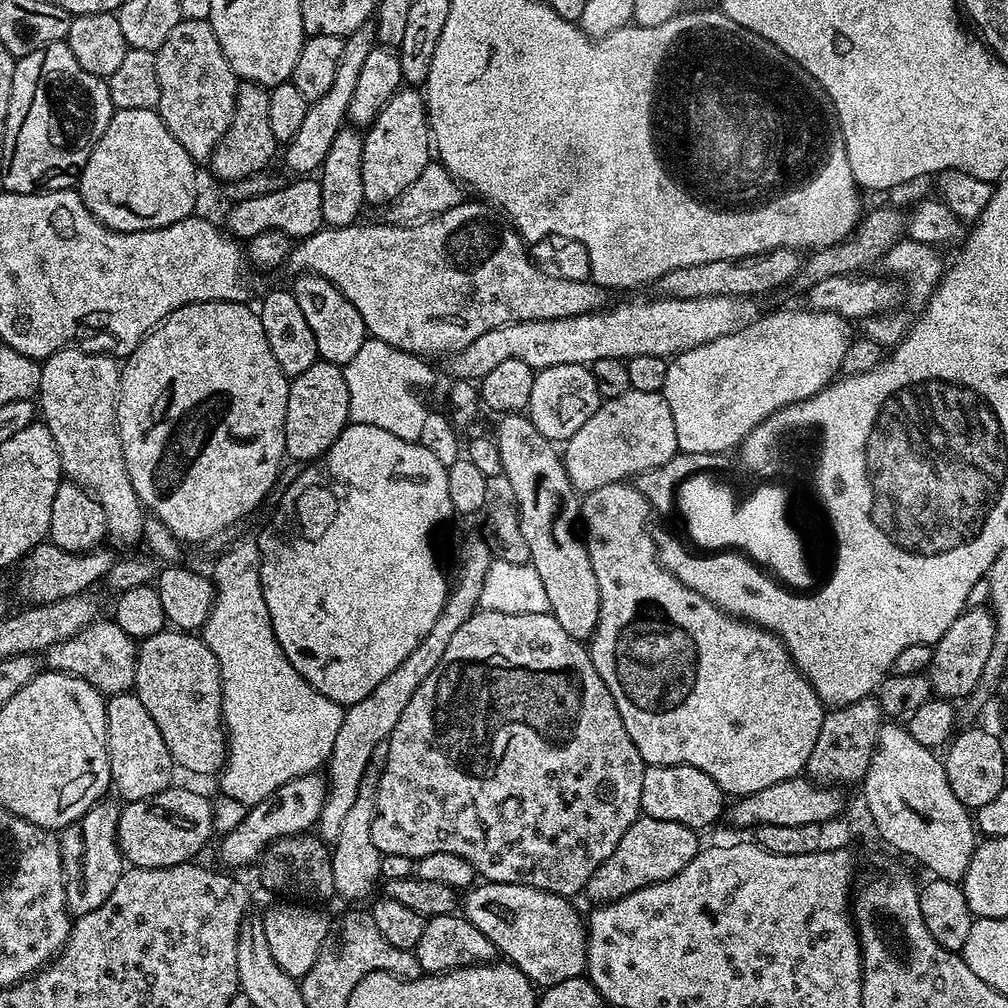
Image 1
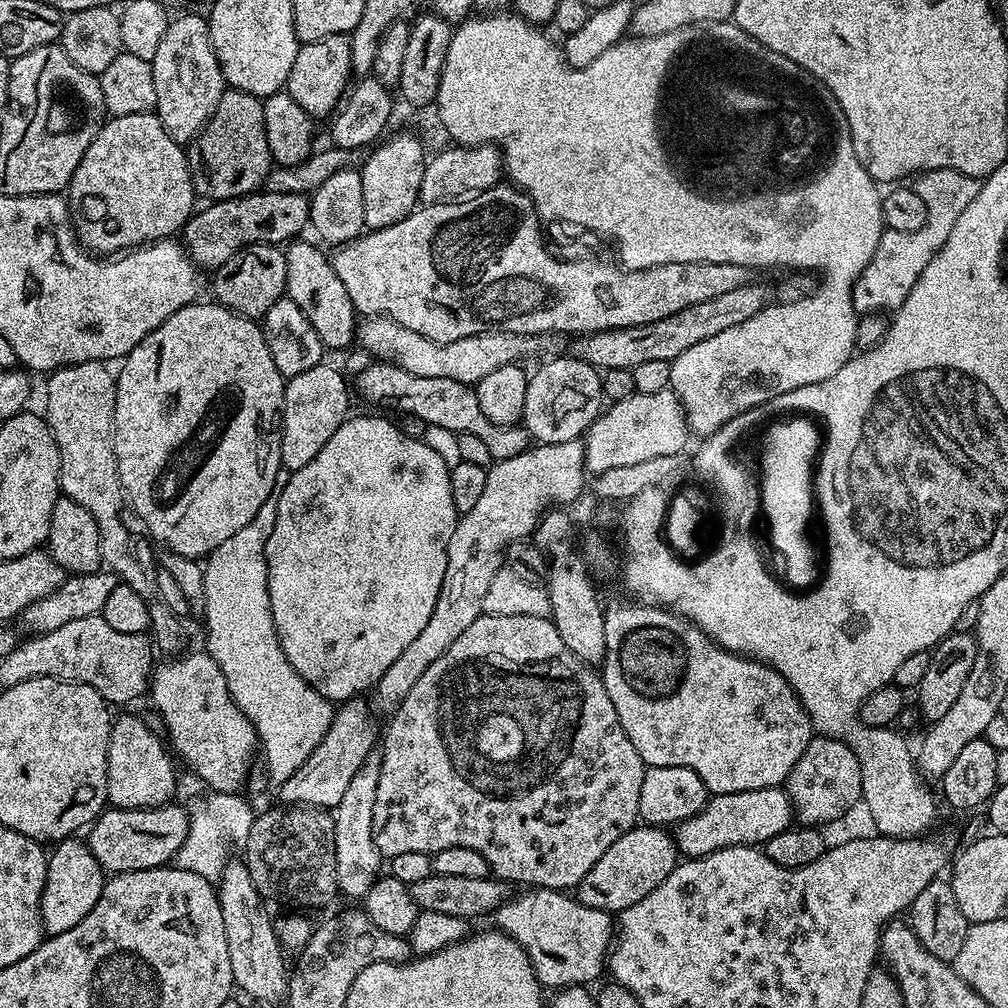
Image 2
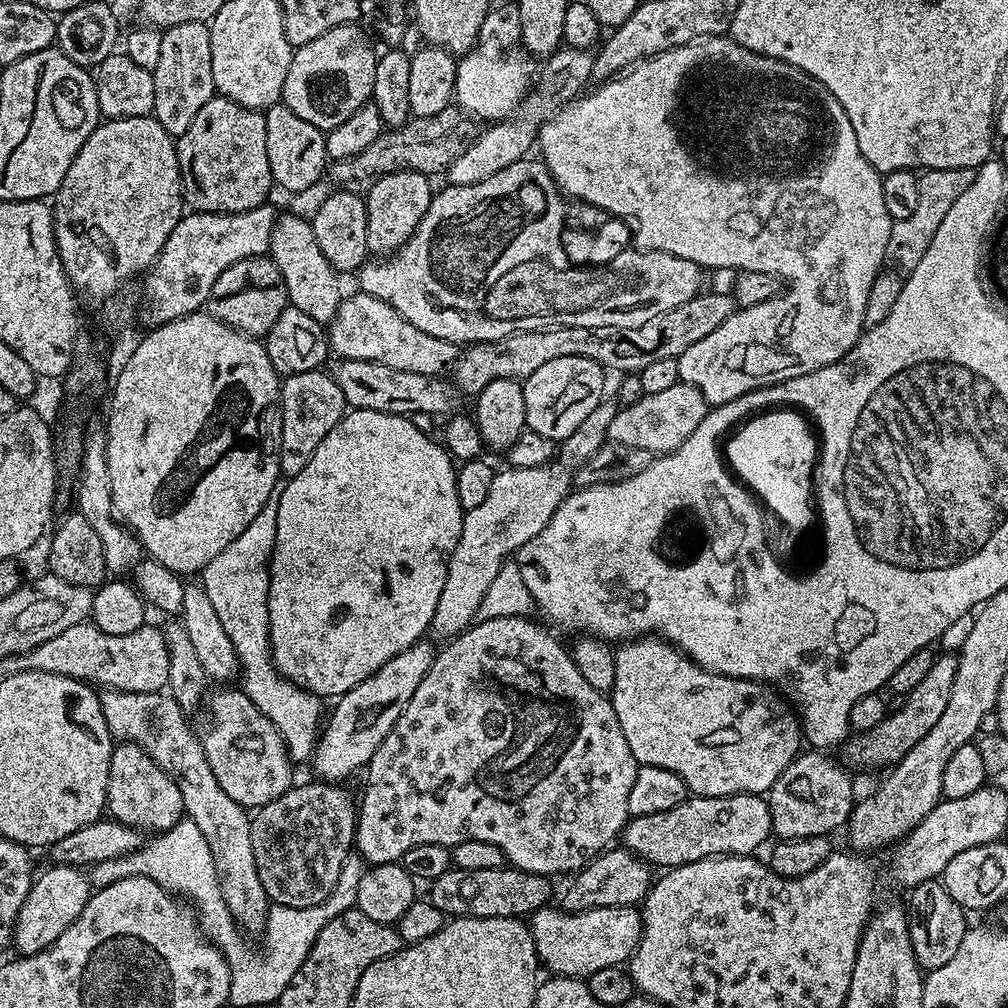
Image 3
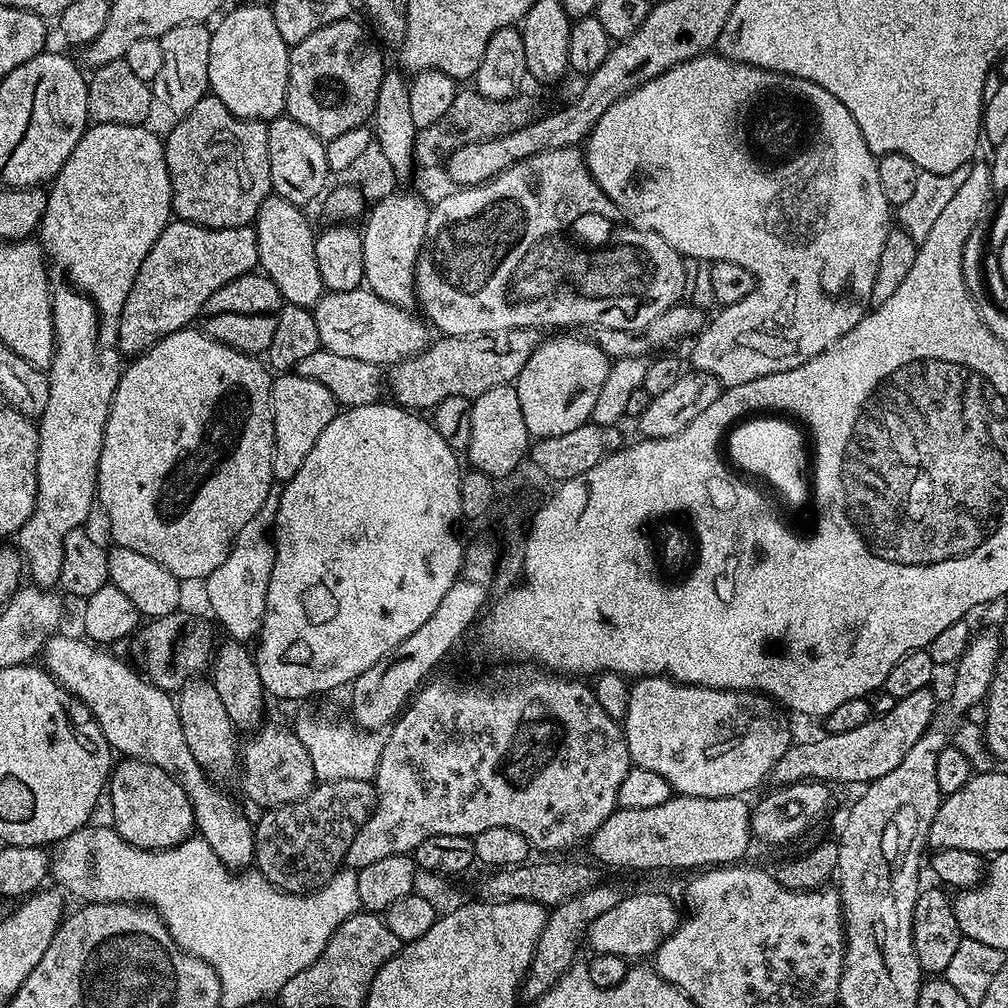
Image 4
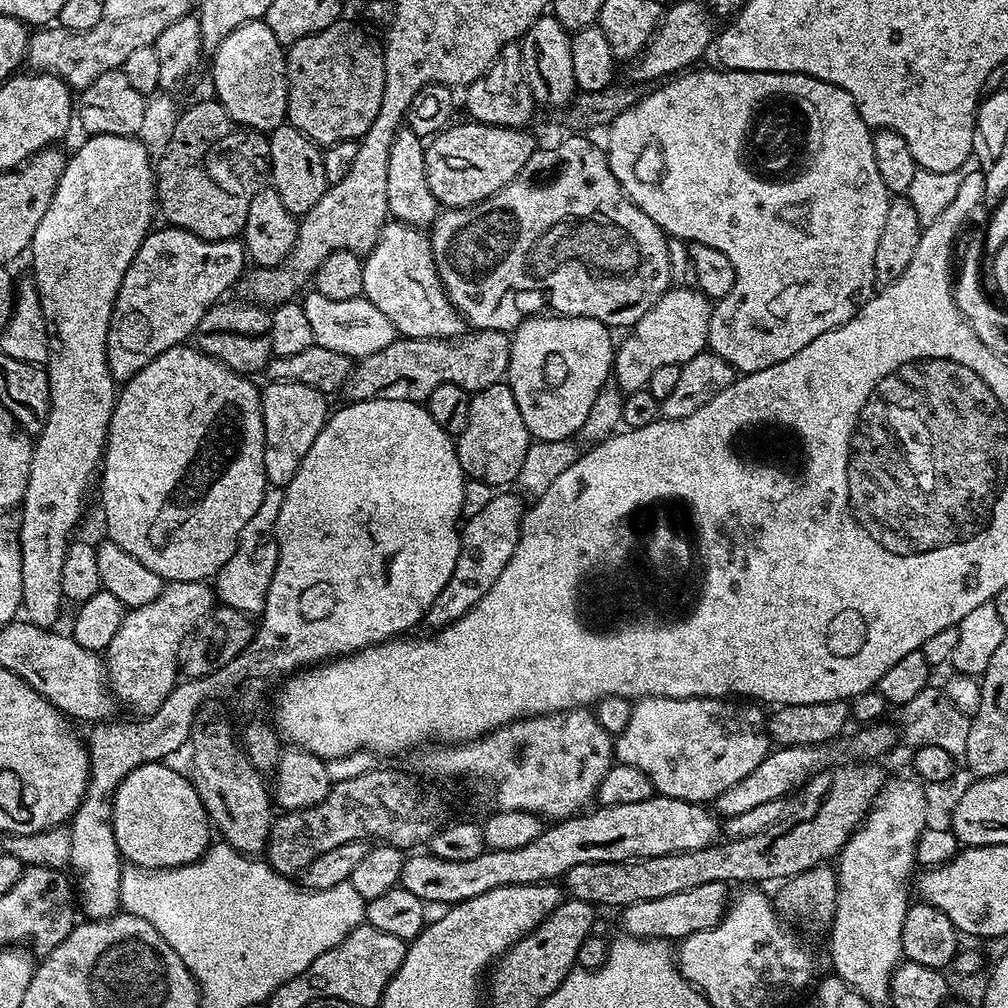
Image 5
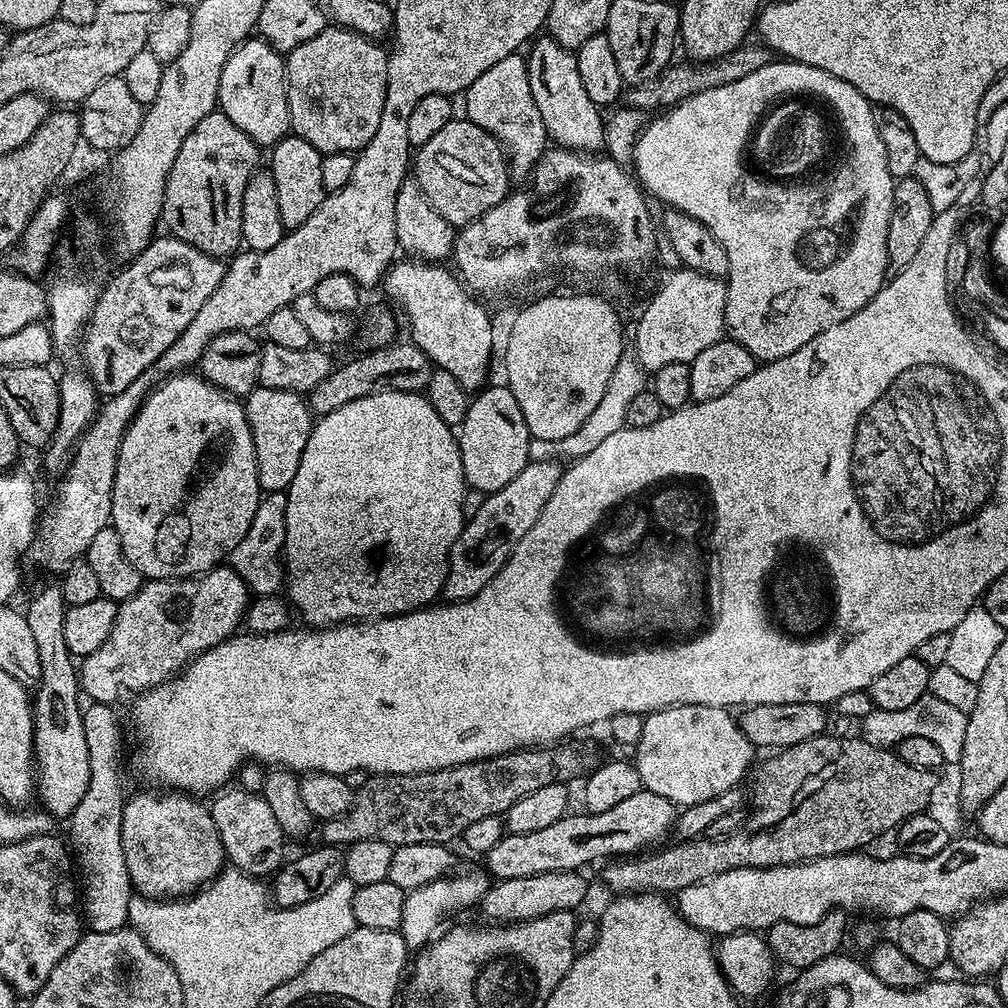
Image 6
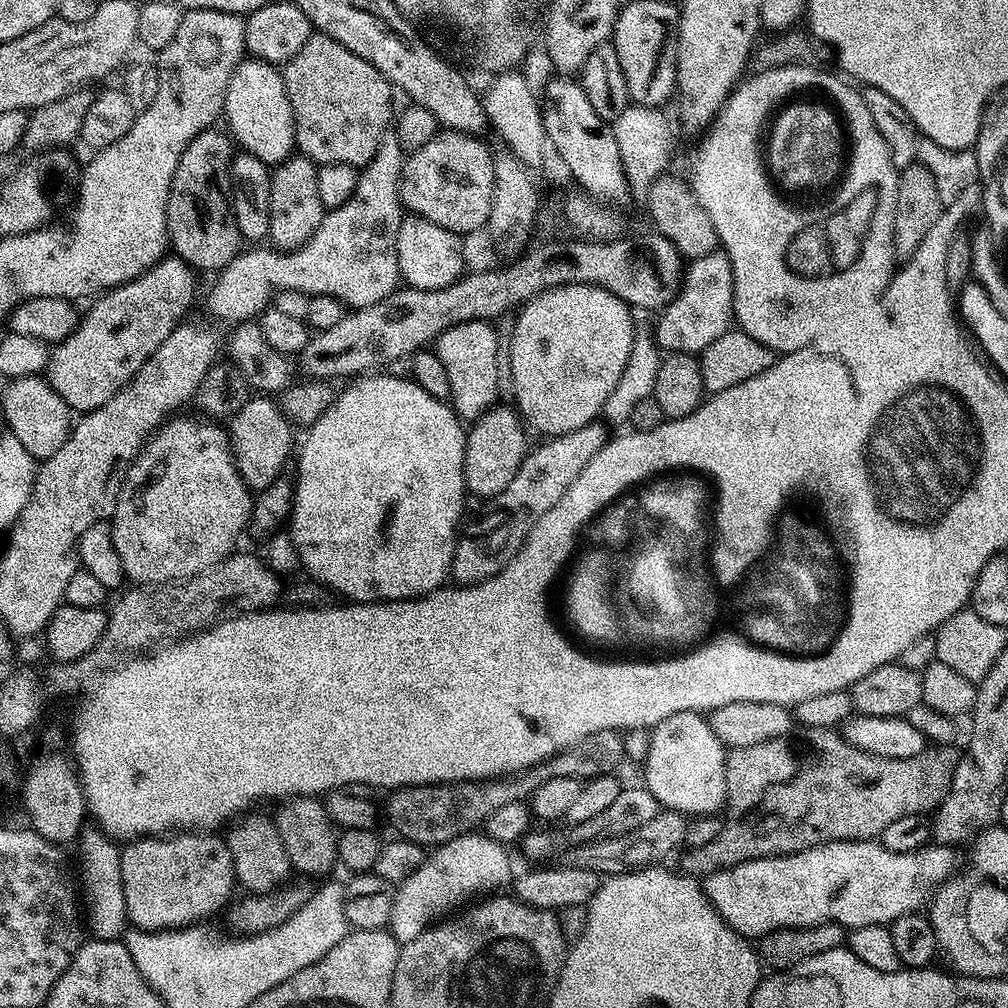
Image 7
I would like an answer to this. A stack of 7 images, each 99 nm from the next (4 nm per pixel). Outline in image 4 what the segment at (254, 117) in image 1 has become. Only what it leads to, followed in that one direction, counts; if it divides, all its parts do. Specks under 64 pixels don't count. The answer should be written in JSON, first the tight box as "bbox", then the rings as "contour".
{"bbox":[163,95,272,228],"contour":[[[214,95],[203,96],[198,102],[198,106],[194,106],[194,110],[190,110],[185,116],[179,117],[175,121],[176,125],[169,130],[168,136],[163,137],[164,153],[166,154],[166,166],[170,174],[170,186],[172,187],[172,210],[177,220],[185,220],[191,224],[197,224],[203,228],[233,228],[234,226],[249,226],[255,221],[258,214],[258,206],[262,206],[262,202],[272,192],[272,183],[270,182],[270,158],[268,157],[268,126],[263,120],[243,120],[234,114],[230,114],[230,110],[226,110],[226,106],[222,106],[220,99]]]}

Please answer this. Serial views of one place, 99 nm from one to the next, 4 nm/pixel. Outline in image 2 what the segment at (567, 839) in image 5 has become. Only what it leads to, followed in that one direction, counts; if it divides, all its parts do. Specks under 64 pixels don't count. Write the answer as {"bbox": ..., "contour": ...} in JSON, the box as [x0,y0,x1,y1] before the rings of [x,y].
{"bbox":[674,787,793,858],"contour":[[[783,787],[742,790],[738,794],[713,795],[698,814],[675,825],[674,839],[681,857],[695,858],[730,846],[762,846],[793,824],[792,803]]]}

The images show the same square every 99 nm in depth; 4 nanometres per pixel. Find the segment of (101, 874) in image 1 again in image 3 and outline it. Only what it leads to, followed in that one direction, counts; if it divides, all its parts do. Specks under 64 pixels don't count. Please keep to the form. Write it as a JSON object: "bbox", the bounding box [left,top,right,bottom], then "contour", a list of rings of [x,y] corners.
{"bbox":[12,864,90,956],"contour":[[[52,864],[44,873],[37,875],[30,886],[30,894],[26,894],[26,902],[22,902],[22,910],[18,910],[16,929],[12,931],[12,944],[21,956],[33,956],[58,938],[78,914],[86,906],[90,895],[90,880],[84,876],[79,867],[71,864]]]}

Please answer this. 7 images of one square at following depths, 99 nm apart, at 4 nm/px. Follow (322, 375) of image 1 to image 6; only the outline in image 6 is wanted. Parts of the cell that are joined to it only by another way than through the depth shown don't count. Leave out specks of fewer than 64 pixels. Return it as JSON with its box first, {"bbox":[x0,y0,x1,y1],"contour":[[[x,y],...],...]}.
{"bbox":[243,386,312,494],"contour":[[[259,386],[246,397],[243,406],[246,418],[250,422],[250,434],[254,438],[254,454],[261,489],[268,494],[287,493],[290,482],[294,482],[294,474],[298,474],[302,450],[306,450],[306,442],[312,433],[312,409],[299,392]]]}

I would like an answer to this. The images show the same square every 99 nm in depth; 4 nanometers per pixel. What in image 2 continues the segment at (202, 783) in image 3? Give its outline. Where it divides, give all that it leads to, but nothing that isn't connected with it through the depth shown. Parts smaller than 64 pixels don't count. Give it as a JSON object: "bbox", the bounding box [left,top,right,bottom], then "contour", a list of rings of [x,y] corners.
{"bbox":[218,859,289,1004],"contour":[[[229,859],[218,881],[222,926],[226,926],[226,950],[230,950],[232,982],[252,1000],[260,1004],[276,1004],[288,995],[289,965],[284,965],[285,949],[276,936],[273,917],[268,917],[269,905],[250,878],[250,870],[243,859]]]}

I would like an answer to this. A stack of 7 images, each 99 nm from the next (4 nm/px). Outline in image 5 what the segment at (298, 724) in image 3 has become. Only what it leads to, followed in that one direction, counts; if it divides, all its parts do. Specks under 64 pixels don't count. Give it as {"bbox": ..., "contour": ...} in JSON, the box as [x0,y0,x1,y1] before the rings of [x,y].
{"bbox":[214,486,283,618],"contour":[[[270,486],[266,490],[262,498],[262,506],[258,506],[254,518],[246,522],[246,530],[242,530],[234,554],[230,554],[230,558],[216,573],[214,592],[223,607],[244,612],[253,618],[263,613],[266,606],[266,594],[270,590],[270,582],[274,578],[274,570],[280,557],[276,541],[276,523],[278,522],[278,510],[282,510],[283,497],[283,487]]]}

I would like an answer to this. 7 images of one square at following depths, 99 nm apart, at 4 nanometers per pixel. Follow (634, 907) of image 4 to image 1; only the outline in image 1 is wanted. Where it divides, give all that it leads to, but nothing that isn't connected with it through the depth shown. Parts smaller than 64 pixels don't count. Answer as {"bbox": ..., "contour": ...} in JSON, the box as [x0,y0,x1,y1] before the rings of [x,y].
{"bbox":[462,882,588,989],"contour":[[[480,882],[462,896],[462,914],[533,985],[548,989],[567,979],[583,977],[588,966],[588,930],[567,896],[530,886]]]}

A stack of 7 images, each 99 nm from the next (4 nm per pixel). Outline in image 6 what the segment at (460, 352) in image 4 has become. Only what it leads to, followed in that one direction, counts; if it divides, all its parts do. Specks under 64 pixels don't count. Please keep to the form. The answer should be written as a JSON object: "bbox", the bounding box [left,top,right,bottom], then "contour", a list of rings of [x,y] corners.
{"bbox":[306,342,433,417],"contour":[[[393,342],[385,348],[373,348],[361,351],[361,356],[356,356],[353,360],[348,360],[345,364],[337,363],[333,367],[332,373],[314,390],[307,393],[306,403],[317,417],[330,414],[346,402],[354,402],[363,396],[369,396],[375,392],[418,392],[423,393],[428,387],[428,379],[433,370],[433,363],[428,359],[417,344],[411,342]]]}

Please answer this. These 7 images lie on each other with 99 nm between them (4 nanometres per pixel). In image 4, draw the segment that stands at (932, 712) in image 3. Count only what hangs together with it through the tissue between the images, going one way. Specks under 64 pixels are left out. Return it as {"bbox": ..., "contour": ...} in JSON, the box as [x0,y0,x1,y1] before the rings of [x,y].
{"bbox":[770,687,936,786],"contour":[[[931,687],[918,690],[907,698],[896,701],[894,710],[886,714],[873,715],[871,720],[862,722],[854,730],[846,730],[846,734],[828,732],[817,740],[808,740],[805,744],[793,743],[791,748],[778,758],[770,777],[776,786],[797,784],[803,780],[818,780],[829,786],[835,784],[873,784],[882,774],[890,774],[910,750],[914,750],[914,742],[922,738],[922,734],[933,723],[932,711],[936,708],[936,696]]]}

